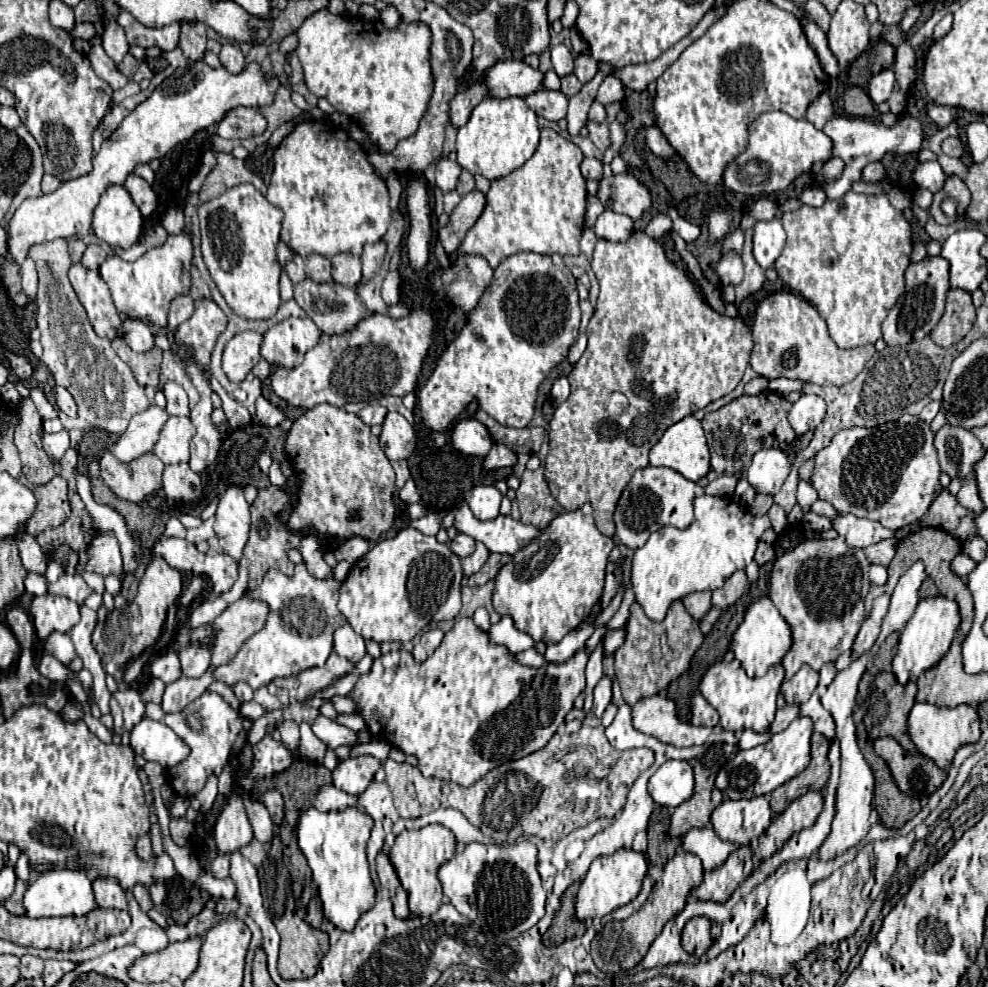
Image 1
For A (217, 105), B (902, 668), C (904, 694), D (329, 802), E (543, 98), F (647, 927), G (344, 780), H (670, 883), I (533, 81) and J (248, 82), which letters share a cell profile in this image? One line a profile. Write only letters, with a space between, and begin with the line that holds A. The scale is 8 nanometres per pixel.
A J
B
C
D
E
F H
G
I

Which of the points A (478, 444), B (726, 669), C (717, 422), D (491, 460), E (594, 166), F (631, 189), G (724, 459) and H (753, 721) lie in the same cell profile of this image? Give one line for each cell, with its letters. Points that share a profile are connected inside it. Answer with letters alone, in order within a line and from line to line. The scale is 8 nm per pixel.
A
B H
C G
D
E
F

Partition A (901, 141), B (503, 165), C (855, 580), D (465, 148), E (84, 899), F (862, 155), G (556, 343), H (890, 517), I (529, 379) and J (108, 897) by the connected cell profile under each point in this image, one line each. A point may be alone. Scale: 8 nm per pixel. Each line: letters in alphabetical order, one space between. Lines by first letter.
A F
B D
C
E
G I
H
J

